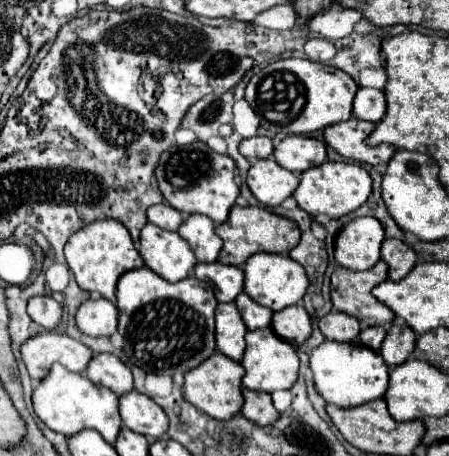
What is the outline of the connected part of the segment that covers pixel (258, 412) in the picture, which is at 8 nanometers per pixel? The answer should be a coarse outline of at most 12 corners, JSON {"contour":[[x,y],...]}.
{"contour":[[243,389],[241,413],[271,425],[279,413],[269,393]]}

